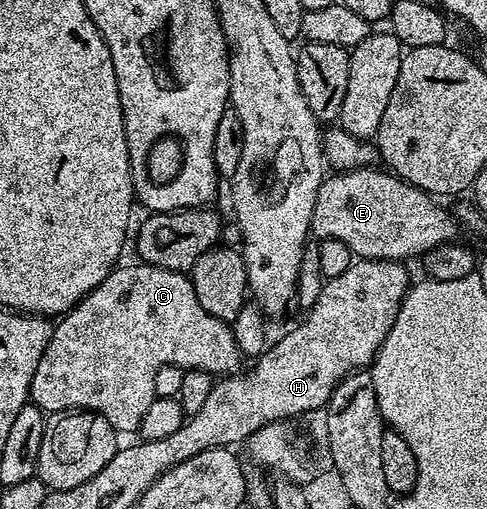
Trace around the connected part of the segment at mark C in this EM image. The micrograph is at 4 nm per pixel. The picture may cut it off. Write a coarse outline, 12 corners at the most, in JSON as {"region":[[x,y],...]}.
{"region":[[115,267],[54,324],[43,413],[134,434],[160,366],[239,371],[189,275]]}

